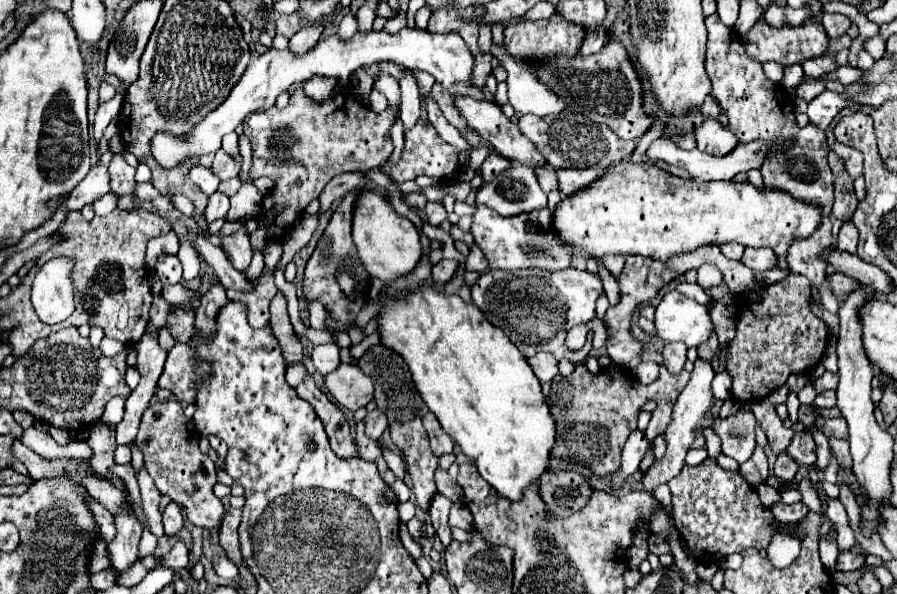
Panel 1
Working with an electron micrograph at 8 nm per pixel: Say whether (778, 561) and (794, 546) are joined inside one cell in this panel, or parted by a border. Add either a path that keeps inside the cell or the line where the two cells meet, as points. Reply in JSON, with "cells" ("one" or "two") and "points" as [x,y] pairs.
{"cells":"one","points":[[786,553]]}

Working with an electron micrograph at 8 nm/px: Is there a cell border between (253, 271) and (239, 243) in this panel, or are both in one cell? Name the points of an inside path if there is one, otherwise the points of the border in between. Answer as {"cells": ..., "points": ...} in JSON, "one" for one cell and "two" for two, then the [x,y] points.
{"cells":"two","points":[[243,272],[249,267],[251,263],[252,248]]}

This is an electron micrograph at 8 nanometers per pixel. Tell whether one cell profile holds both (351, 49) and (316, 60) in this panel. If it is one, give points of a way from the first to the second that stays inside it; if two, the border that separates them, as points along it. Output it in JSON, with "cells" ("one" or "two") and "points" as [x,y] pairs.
{"cells":"one","points":[[335,59]]}

